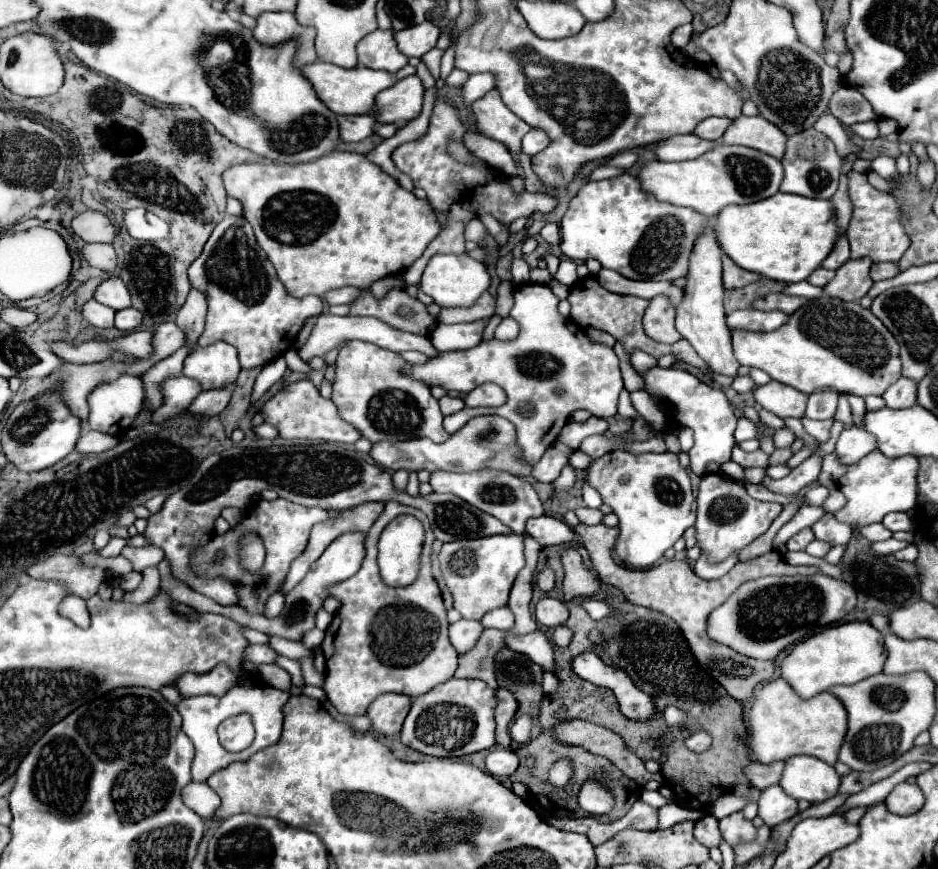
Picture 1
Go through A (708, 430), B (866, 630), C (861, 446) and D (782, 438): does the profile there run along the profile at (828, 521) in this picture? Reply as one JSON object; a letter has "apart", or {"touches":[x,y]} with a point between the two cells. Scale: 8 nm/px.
{"A":"apart","B":"apart","C":"apart","D":"apart"}

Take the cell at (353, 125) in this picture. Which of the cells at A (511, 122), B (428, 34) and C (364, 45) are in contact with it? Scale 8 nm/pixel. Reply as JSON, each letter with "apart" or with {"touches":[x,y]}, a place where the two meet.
{"A":"apart","B":"apart","C":"apart"}

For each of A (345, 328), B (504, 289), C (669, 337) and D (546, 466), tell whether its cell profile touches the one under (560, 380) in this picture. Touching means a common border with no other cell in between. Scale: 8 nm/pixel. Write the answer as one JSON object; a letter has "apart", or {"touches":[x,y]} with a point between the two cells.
{"A":{"touches":[434,348]},"B":{"touches":[513,300]},"C":"apart","D":{"touches":[542,455]}}

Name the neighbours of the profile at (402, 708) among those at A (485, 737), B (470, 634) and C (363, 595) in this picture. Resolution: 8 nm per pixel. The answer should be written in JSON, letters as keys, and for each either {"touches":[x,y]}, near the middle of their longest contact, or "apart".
{"A":{"touches":[406,716]},"B":"apart","C":{"touches":[387,692]}}

